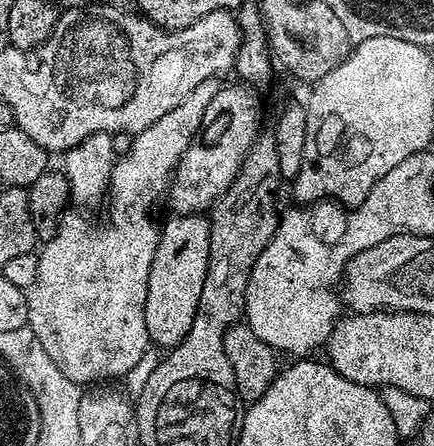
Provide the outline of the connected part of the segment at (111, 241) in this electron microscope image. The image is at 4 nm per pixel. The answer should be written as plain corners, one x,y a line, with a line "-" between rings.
215,79
202,82
170,114
162,114
154,126
135,133
132,145
117,159
108,183
108,224
95,224
87,220
79,211
69,211
61,216
60,225
54,238
43,241
36,261
38,278
34,286
27,289
28,323
34,330
42,350
50,354
54,366
66,374
76,384
92,386
97,382
112,382
120,376
127,377
128,371
145,359
144,351
150,348
144,307
146,306
146,286
150,276
150,262
154,262
154,250
158,246
160,228
151,220
156,203
165,199
172,173
176,171
182,154
192,145
193,138
200,131
209,115
210,98
218,94
221,85

